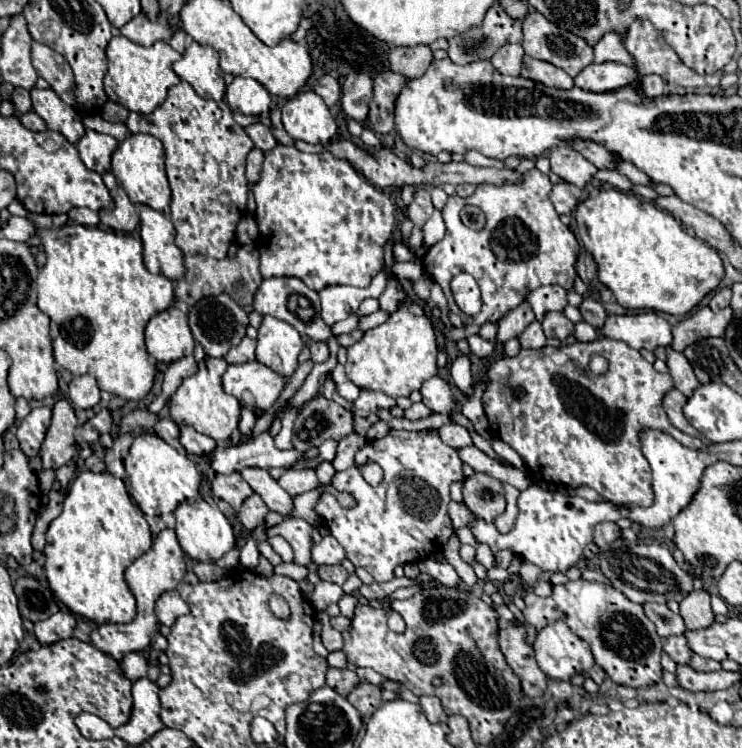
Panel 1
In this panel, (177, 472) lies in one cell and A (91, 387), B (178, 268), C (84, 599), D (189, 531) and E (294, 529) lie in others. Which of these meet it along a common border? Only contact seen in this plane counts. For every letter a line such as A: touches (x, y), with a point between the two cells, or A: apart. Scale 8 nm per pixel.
A: apart
B: apart
C: touches (132, 498)
D: touches (186, 502)
E: apart

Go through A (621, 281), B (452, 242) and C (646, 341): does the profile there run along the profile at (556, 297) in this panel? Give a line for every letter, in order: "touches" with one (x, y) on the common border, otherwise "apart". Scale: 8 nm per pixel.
A: apart
B: touches (543, 285)
C: apart

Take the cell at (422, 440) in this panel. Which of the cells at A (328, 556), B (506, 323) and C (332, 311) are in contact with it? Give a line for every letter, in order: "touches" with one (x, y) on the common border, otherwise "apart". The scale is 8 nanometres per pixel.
A: touches (339, 543)
B: apart
C: apart

